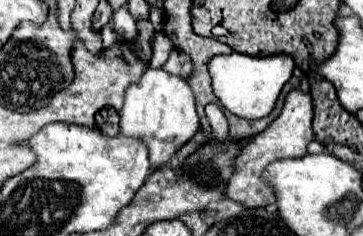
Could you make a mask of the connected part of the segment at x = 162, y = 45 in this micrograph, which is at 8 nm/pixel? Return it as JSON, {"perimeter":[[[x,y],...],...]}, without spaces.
{"perimeter":[[[156,33],[156,37],[152,39],[152,59],[150,59],[150,65],[152,67],[162,67],[170,53],[172,53],[174,45],[168,41],[168,37],[164,33]]]}

